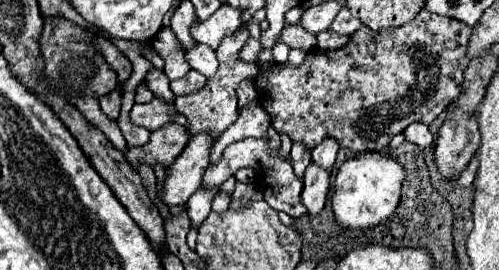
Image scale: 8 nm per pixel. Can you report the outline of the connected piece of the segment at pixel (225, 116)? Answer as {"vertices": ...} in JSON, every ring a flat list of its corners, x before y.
{"vertices":[[240,31,240,35,232,35,232,39,224,39,224,43,220,43,216,55,218,55,218,61,220,61,220,67,216,71,216,75,212,79,208,79,208,87,204,91,196,91,192,95,184,95,184,97,176,97,174,103,176,103,176,109,188,119,190,127,188,133,190,137,204,131,204,133,210,133,212,137,218,137,228,125,231,125,236,121,238,117,238,105,237,105,237,93,236,87,240,81,244,79,250,79,250,63,244,63,238,59,240,55,240,49,242,45,250,39,248,31]]}

